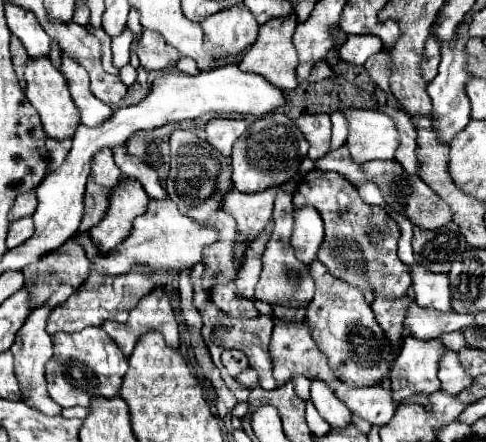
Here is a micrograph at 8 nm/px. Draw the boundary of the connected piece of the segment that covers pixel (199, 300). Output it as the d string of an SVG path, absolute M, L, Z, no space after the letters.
M194 265L190 269L192 273L192 285L194 285L194 307L200 311L202 315L202 337L208 345L208 351L212 355L212 361L214 365L220 369L226 385L232 389L232 393L236 395L236 399L242 403L242 401L248 401L248 389L240 383L236 383L228 373L226 373L226 367L222 365L220 361L220 355L226 351L226 349L240 349L242 353L246 353L250 365L254 369L270 369L272 367L272 357L270 357L270 351L268 351L268 341L270 341L270 333L272 333L272 317L270 315L258 315L254 319L236 319L236 317L226 317L226 313L222 309L218 309L210 297L210 293L202 287L202 275L204 275L204 265Z

